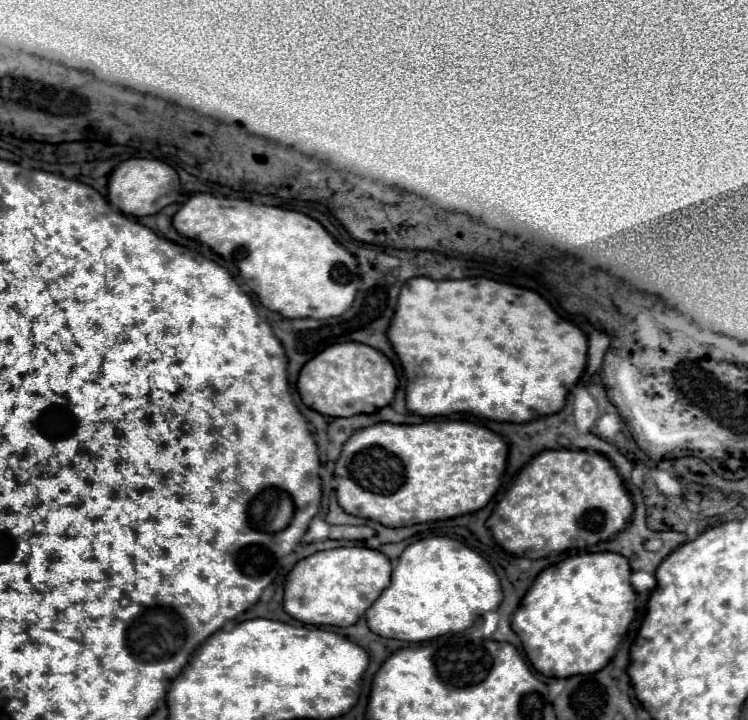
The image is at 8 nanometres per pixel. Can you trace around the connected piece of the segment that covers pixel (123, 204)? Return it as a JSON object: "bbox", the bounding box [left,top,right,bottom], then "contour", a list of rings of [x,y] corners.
{"bbox":[109,158,181,218],"contour":[[[131,158],[119,164],[111,178],[109,178],[109,202],[119,208],[123,214],[133,218],[143,218],[157,214],[165,206],[173,204],[181,192],[177,172],[161,162],[161,160],[147,160],[147,158]]]}

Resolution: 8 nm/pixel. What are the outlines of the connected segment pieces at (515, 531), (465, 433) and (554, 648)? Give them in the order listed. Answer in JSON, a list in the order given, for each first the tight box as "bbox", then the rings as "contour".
[{"bbox":[487,450,633,560],"contour":[[[545,450],[537,454],[517,476],[511,490],[497,504],[495,512],[487,520],[493,538],[511,554],[525,556],[531,560],[543,558],[551,552],[565,552],[571,548],[595,546],[603,540],[613,538],[625,528],[633,514],[633,502],[623,486],[619,472],[613,468],[607,456],[585,450]]]},{"bbox":[335,420,507,528],"contour":[[[439,420],[423,424],[389,424],[379,422],[357,430],[343,446],[341,460],[337,460],[335,476],[339,478],[337,500],[347,514],[381,522],[383,526],[399,528],[421,522],[449,520],[487,506],[501,486],[501,474],[507,464],[505,440],[489,428],[461,422]]]},{"bbox":[515,552,635,678],"contour":[[[615,552],[577,554],[545,568],[517,608],[515,632],[533,668],[553,678],[599,672],[635,618],[635,590],[629,576],[627,558]]]}]

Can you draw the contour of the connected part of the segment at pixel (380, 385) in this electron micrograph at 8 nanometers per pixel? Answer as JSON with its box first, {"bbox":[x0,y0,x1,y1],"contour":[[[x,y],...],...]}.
{"bbox":[297,342,397,418],"contour":[[[341,342],[325,348],[301,368],[297,390],[307,408],[323,416],[351,418],[357,414],[375,414],[389,406],[395,398],[397,382],[395,368],[385,354],[359,342]]]}

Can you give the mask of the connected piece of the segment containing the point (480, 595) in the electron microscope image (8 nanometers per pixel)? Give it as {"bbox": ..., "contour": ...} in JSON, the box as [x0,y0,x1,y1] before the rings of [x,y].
{"bbox":[365,536,503,642],"contour":[[[431,536],[409,544],[393,562],[391,586],[365,612],[371,632],[383,638],[425,642],[445,632],[463,632],[485,612],[497,610],[503,590],[493,566],[463,542]]]}

